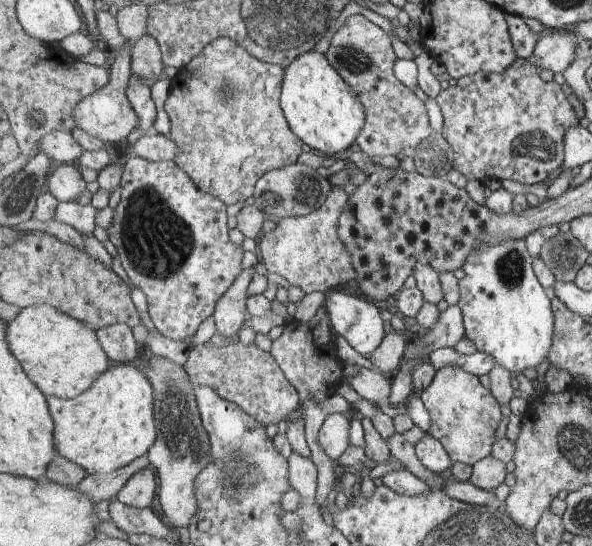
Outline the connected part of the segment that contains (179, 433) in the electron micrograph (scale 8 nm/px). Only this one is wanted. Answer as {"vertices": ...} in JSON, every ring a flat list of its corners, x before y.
{"vertices":[[154,355,145,368,146,375,156,382,155,412,158,437,146,453,159,478,159,501,170,525,186,529,198,511,197,477,210,464,209,433,203,424,191,378,185,365,175,358]]}

